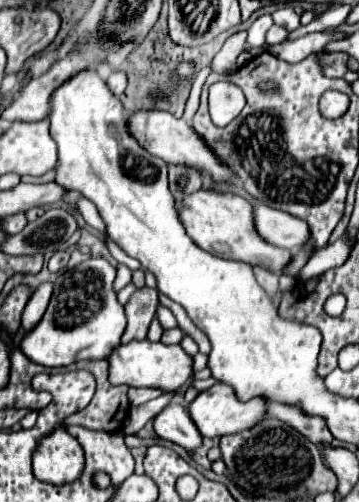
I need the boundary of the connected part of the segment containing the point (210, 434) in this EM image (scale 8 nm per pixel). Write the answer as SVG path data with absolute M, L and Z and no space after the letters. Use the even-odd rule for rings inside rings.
M223 382L204 390L198 394L198 398L188 406L190 418L194 418L194 426L198 426L198 432L204 438L214 438L214 436L226 436L226 434L236 434L240 430L248 430L254 426L254 422L260 422L264 418L264 408L266 400L264 398L252 398L248 402L242 402L236 396L233 388Z

